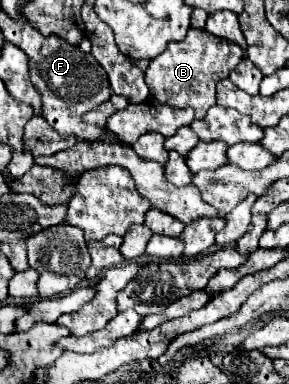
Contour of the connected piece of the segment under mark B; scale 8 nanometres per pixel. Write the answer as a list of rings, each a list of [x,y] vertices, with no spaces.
[[[190,28],[184,40],[168,44],[168,48],[160,56],[150,60],[150,66],[146,70],[146,84],[150,88],[150,96],[174,108],[190,106],[196,110],[196,118],[202,120],[208,108],[216,104],[216,84],[228,78],[228,74],[242,62],[242,58],[242,46],[212,36],[206,30]]]

